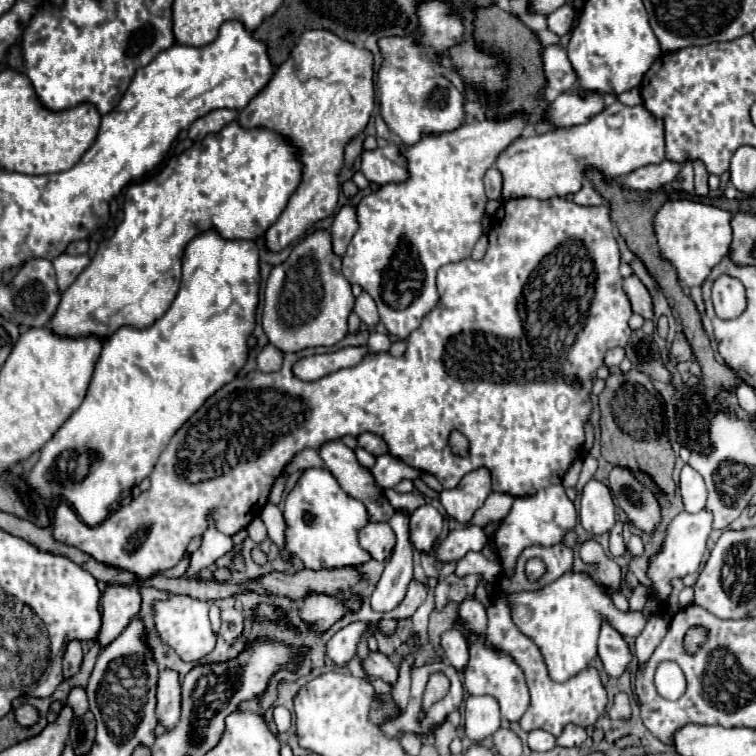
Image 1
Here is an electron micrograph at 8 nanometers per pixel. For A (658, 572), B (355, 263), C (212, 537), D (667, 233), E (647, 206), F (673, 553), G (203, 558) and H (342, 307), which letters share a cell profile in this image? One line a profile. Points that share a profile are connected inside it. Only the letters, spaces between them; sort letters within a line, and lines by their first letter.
A F
B
C G
D
E
H

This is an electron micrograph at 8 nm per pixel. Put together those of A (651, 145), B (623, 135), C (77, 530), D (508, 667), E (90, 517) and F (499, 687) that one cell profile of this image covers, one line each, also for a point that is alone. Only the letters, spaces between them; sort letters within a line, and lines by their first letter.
A B
C
D F
E

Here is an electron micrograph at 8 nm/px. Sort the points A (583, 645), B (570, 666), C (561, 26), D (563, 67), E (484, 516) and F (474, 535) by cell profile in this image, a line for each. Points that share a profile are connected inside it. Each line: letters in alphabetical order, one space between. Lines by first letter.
A B
C
D
E
F

